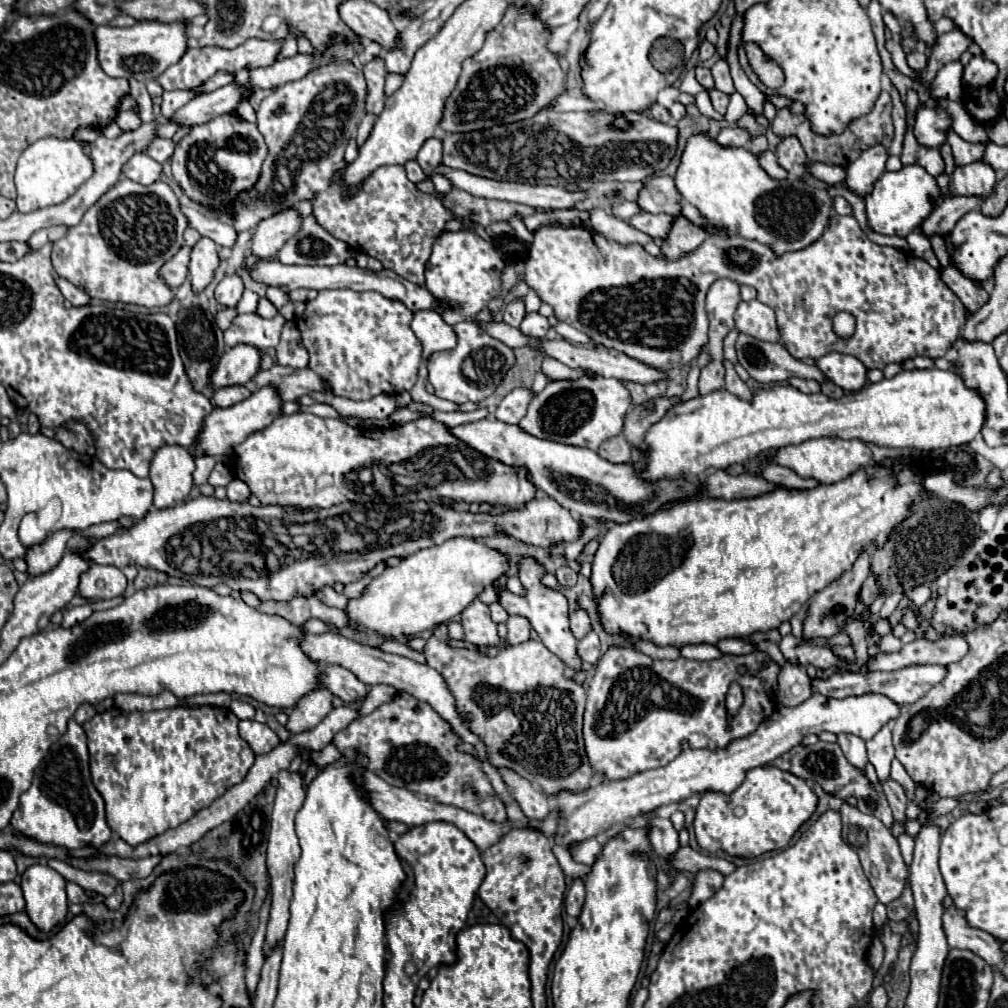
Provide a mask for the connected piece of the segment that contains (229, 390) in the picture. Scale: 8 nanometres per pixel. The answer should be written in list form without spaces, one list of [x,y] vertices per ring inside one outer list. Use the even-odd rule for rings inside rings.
[[[227,386],[227,388],[215,390],[215,394],[211,396],[211,404],[215,408],[229,408],[249,396],[251,396],[251,392],[245,386]]]

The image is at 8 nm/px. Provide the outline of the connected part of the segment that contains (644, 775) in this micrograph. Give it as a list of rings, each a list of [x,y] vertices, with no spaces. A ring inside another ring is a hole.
[[[813,694],[805,702],[801,702],[797,708],[777,706],[769,718],[765,718],[759,728],[743,738],[733,738],[725,748],[717,750],[691,750],[687,748],[677,756],[677,760],[669,762],[663,768],[637,772],[623,780],[611,780],[601,784],[591,784],[585,790],[573,792],[573,790],[559,790],[555,794],[555,804],[559,810],[559,832],[557,842],[561,846],[567,846],[575,840],[587,840],[597,836],[601,830],[613,828],[615,824],[623,824],[627,818],[647,814],[659,806],[665,804],[677,804],[683,798],[695,794],[695,792],[725,792],[731,794],[739,788],[739,784],[745,780],[747,770],[765,766],[773,762],[775,758],[783,756],[785,752],[791,752],[797,748],[807,734],[821,734],[821,732],[849,732],[863,740],[873,738],[889,720],[897,718],[901,712],[901,706],[889,700],[883,694],[861,694],[861,696],[847,696],[847,698],[827,698],[821,694]]]

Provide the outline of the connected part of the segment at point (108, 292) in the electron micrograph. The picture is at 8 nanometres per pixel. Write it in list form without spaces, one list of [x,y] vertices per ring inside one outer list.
[[[121,180],[85,212],[81,224],[73,226],[65,238],[55,242],[51,254],[53,268],[59,278],[85,290],[91,298],[147,308],[165,306],[173,300],[173,292],[157,276],[157,268],[181,248],[185,228],[179,198],[169,184],[157,180],[141,186],[131,180]]]

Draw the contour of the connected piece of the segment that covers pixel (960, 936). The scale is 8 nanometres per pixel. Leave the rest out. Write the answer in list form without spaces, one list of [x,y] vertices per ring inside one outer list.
[[[949,906],[943,912],[943,932],[947,936],[949,948],[971,950],[979,954],[989,966],[995,966],[999,964],[999,960],[1005,960],[1005,956],[1001,956],[1001,948],[997,948],[997,940],[985,930],[969,926],[965,914],[955,906]]]

